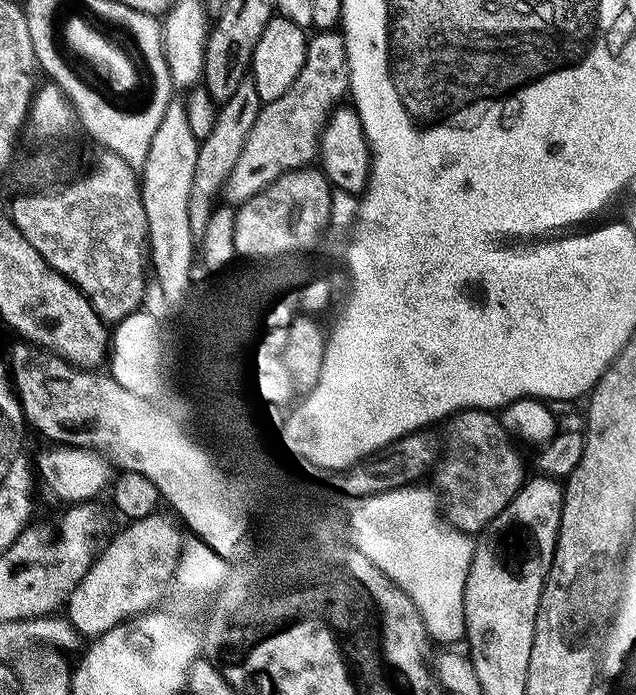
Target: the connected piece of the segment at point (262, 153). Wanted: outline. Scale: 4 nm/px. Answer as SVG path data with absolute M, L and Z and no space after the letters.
M313 31L308 36L306 62L302 62L302 70L298 70L298 78L294 78L290 90L286 90L282 98L269 100L261 107L258 118L246 138L246 146L242 146L242 154L238 154L238 162L234 162L234 170L230 170L230 178L224 184L223 199L232 206L242 205L251 196L273 184L282 173L309 167L317 159L320 150L320 132L328 121L328 115L343 101L340 100L343 96L345 99L349 95L349 92L348 59L343 31Z

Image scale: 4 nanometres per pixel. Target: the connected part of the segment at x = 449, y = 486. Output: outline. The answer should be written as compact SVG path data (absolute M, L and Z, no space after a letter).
M465 408L455 413L447 424L448 429L442 432L440 459L431 473L430 484L444 520L460 532L480 534L524 487L524 460L514 446L514 437L502 428L495 411Z

